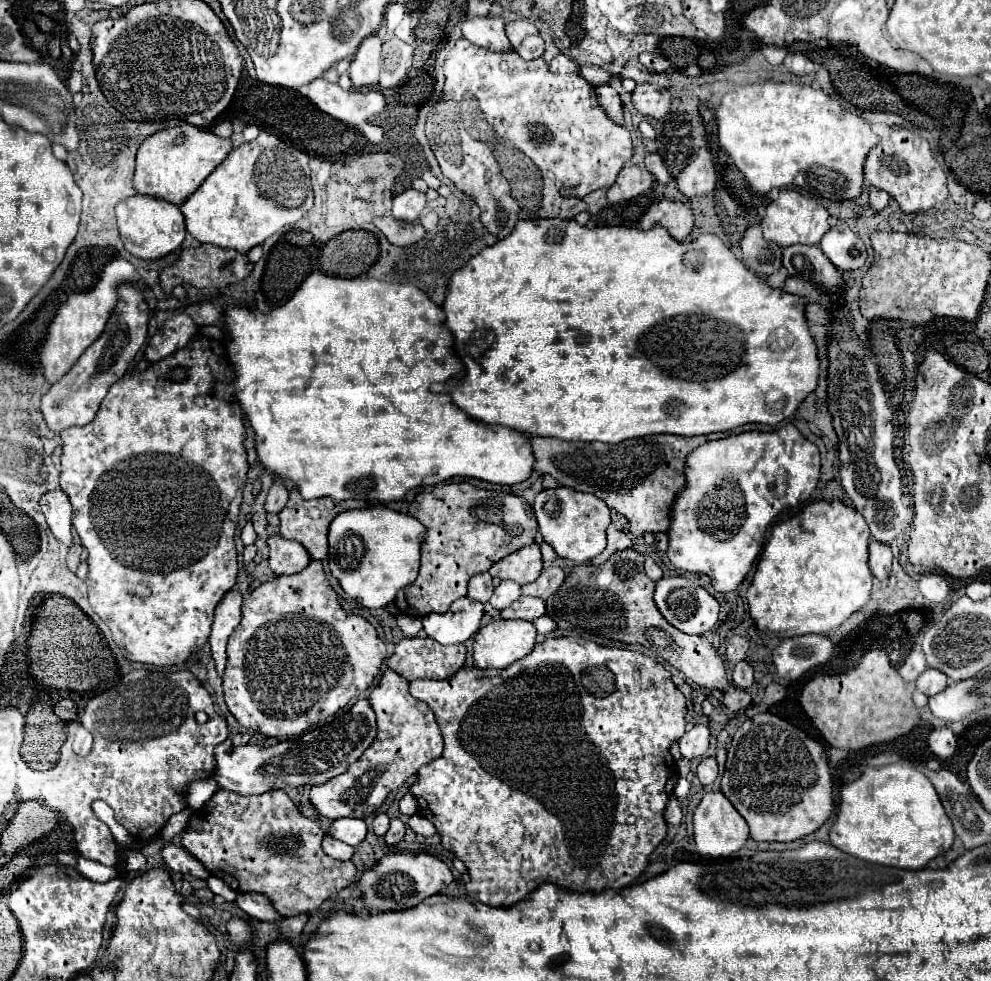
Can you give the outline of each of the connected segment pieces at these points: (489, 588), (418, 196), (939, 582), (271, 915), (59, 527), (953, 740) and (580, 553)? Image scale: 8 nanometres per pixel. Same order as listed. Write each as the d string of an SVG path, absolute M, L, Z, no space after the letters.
M489 572L477 574L477 576L473 576L469 580L469 594L467 596L471 600L477 600L477 602L485 604L485 602L489 602L491 594L493 594L493 582L491 582L491 574Z
M409 188L393 198L393 216L397 220L415 222L425 212L425 194Z
M925 574L925 576L921 576L921 580L917 582L917 588L927 600L931 600L935 604L941 604L951 592L951 586L949 586L949 582L943 574Z
M255 892L239 893L236 905L251 918L263 920L263 922L279 922L281 916L273 912L273 904L267 900L267 896L261 896Z
M51 490L45 492L39 500L41 512L47 518L47 524L53 532L53 536L65 544L71 546L73 544L73 536L71 536L71 504L69 498L65 496L63 490Z
M943 726L943 728L933 730L927 736L927 744L939 760L945 760L945 758L953 756L953 752L957 748L957 736L947 726Z
M565 486L555 490L543 490L535 496L533 512L539 522L543 540L555 550L559 558L583 564L605 550L605 530L611 524L611 510L597 496L581 494Z

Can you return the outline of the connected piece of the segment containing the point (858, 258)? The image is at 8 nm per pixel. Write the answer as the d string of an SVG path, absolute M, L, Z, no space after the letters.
M845 224L831 228L821 238L821 250L825 256L841 270L841 272L855 272L867 260L867 248L859 240L859 236Z

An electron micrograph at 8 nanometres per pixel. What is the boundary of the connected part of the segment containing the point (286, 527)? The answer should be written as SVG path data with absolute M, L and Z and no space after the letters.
M293 488L289 492L289 500L287 506L279 512L281 518L281 536L289 538L289 540L297 540L301 542L307 552L311 554L313 560L323 560L327 556L327 532L329 532L329 524L333 522L333 518L345 510L351 510L353 504L357 504L357 508L367 508L369 504L363 500L347 500L347 502L335 502L329 498L317 498L317 500L303 500L301 494L297 492L297 488Z

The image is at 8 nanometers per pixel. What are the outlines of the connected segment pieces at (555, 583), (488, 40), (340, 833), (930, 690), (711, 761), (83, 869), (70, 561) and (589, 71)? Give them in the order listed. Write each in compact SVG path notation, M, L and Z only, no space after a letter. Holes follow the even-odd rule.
M545 566L541 570L541 576L531 582L531 584L525 584L521 588L521 592L525 596L537 596L537 598L549 598L565 580L565 572L559 568L559 566Z
M479 16L479 18L471 18L467 22L463 22L463 36L469 40L471 34L471 42L475 46L487 48L487 50L511 50L511 42L505 36L505 20L501 16ZM501 22L503 22L503 36L501 36ZM501 38L507 38L507 48L501 44Z
M339 818L331 824L329 834L349 846L357 846L367 836L367 824L359 818Z
M927 668L927 670L917 678L915 684L917 684L917 688L919 688L923 694L935 696L935 694L943 692L943 690L949 686L949 678L947 678L943 672L939 672L939 670Z
M703 758L699 762L699 766L697 766L697 778L699 778L699 782L703 786L713 784L713 780L717 778L717 774L719 774L719 768L717 768L715 758Z
M79 858L79 864L77 864L77 872L91 880L91 882L109 882L109 880L115 880L119 878L119 870L117 868L107 868L103 864L97 864L97 862L89 862L87 858Z
M73 544L71 548L69 548L69 552L67 552L67 568L71 570L71 572L75 572L77 570L77 566L79 566L79 556L81 556L81 546L79 544Z
M581 68L579 72L585 80L589 80L591 84L599 84L599 82L609 82L609 74L605 70L599 68Z

